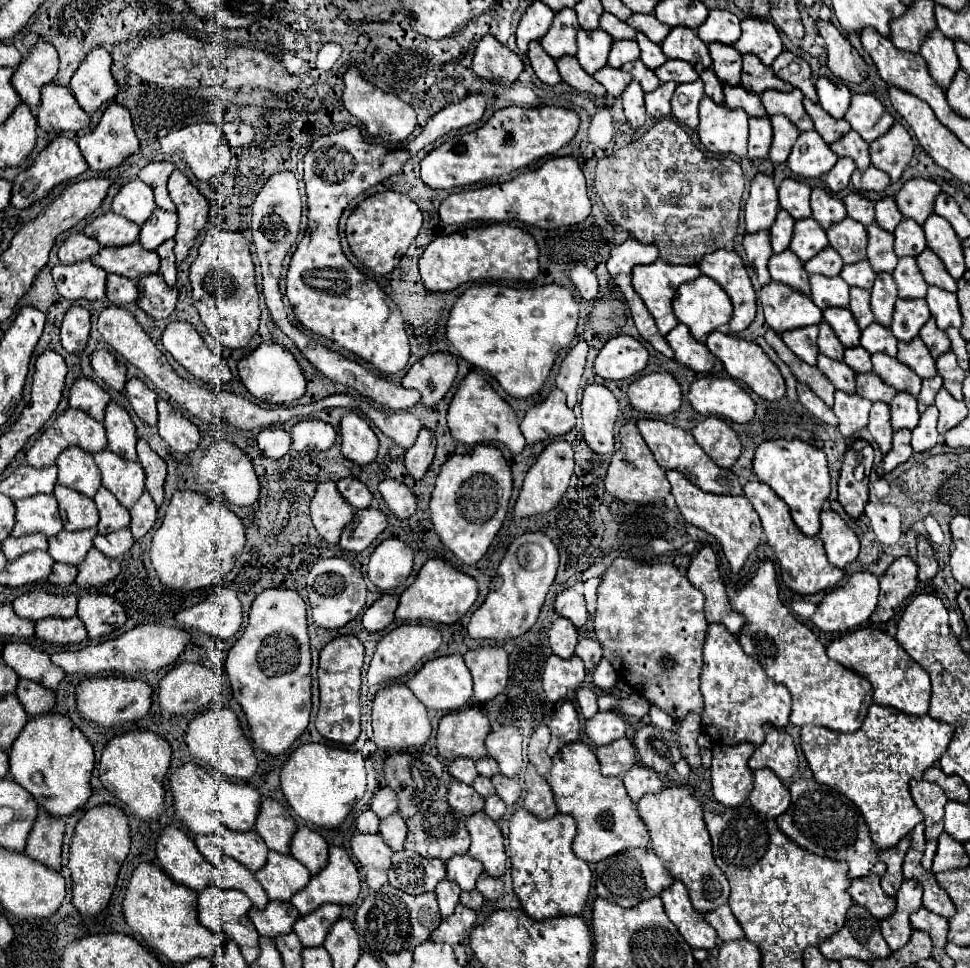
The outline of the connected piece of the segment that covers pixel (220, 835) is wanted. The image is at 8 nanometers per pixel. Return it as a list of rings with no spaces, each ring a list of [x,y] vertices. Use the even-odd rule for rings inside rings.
[[[218,827],[218,831],[214,831],[212,835],[194,837],[194,843],[198,849],[200,849],[200,845],[212,843],[226,857],[236,859],[238,863],[242,863],[252,873],[256,873],[260,867],[264,867],[266,855],[268,855],[268,847],[256,831],[234,833],[228,827]]]

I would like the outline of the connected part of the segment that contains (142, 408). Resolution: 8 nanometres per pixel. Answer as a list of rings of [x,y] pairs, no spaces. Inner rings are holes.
[[[130,379],[126,383],[126,395],[136,411],[136,415],[148,423],[148,425],[156,425],[158,421],[158,411],[156,411],[156,393],[140,379]]]

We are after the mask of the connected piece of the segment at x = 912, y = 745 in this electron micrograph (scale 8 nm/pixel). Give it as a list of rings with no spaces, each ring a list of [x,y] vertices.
[[[872,703],[862,727],[854,733],[804,725],[800,729],[800,747],[814,779],[854,801],[872,831],[876,847],[888,849],[924,819],[910,795],[910,781],[922,779],[924,771],[942,757],[952,733],[954,729],[948,723],[936,721],[930,715],[910,717],[894,707]]]

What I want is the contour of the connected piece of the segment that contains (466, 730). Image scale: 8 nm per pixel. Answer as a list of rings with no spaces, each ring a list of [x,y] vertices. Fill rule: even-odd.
[[[468,707],[460,711],[452,711],[440,719],[436,747],[438,755],[446,761],[456,757],[482,759],[486,757],[484,739],[490,733],[490,723],[480,709]]]

